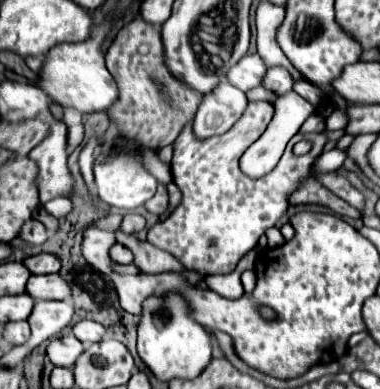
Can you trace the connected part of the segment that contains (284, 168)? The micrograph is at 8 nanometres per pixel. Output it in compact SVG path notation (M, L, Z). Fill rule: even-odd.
M251 102L241 116L241 120L225 134L199 140L193 136L191 124L175 140L175 154L171 162L173 182L183 192L183 202L167 220L155 222L147 230L147 240L157 248L171 252L187 270L195 270L201 276L211 274L229 274L235 270L237 262L257 246L257 240L269 226L275 226L281 214L287 210L287 196L297 188L297 184L309 176L315 176L327 186L333 194L349 202L351 206L363 210L363 196L355 190L343 176L329 172L319 174L313 170L317 156L321 154L327 138L323 134L295 134L285 154L273 172L263 178L249 178L239 170L241 154L265 132L273 116L271 102ZM299 140L309 140L311 150L303 156L293 154L293 146Z

